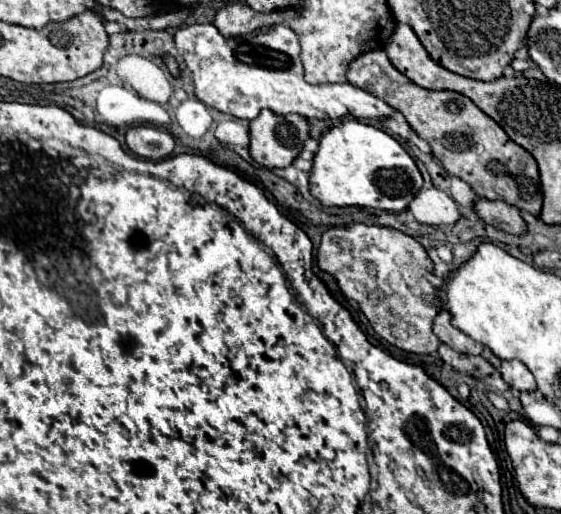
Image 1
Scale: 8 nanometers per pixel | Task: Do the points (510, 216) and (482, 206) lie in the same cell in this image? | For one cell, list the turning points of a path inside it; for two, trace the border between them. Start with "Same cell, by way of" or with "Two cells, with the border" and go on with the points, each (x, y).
Same cell, by way of (496, 214)

